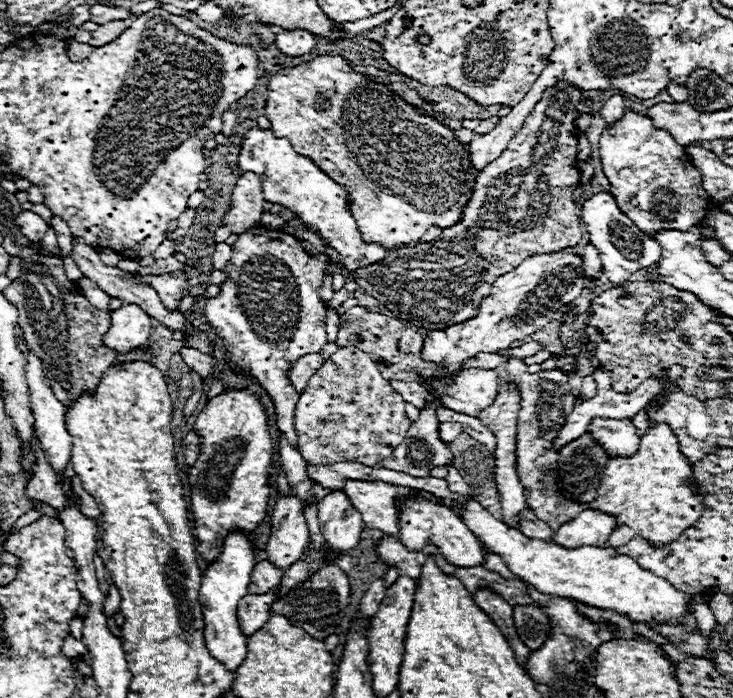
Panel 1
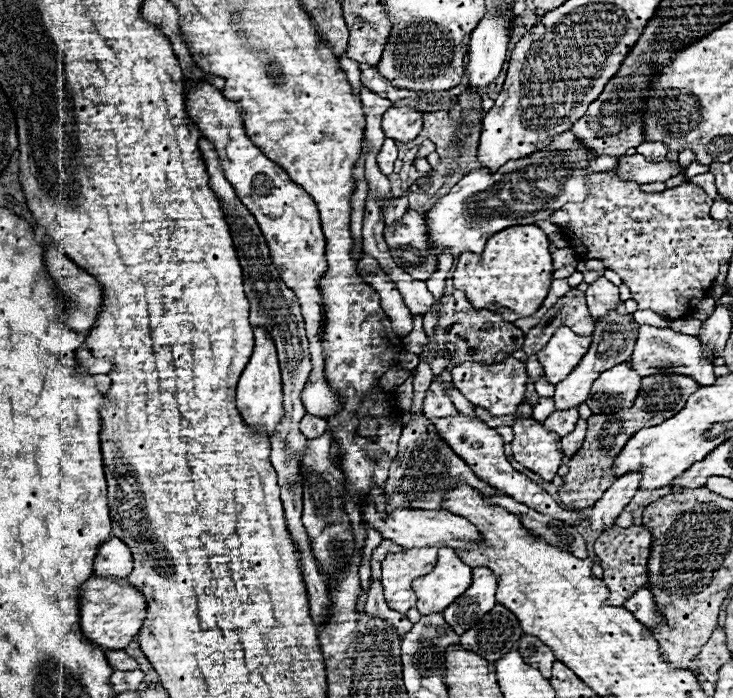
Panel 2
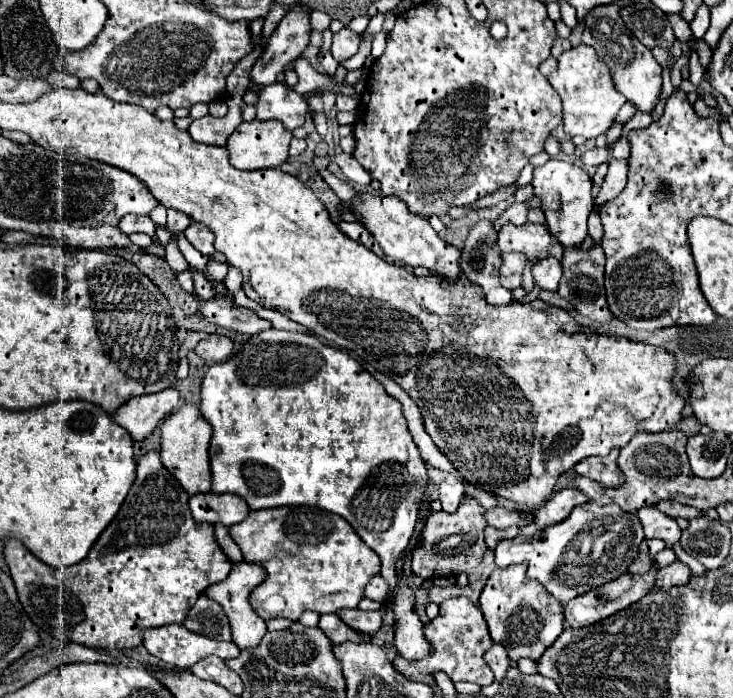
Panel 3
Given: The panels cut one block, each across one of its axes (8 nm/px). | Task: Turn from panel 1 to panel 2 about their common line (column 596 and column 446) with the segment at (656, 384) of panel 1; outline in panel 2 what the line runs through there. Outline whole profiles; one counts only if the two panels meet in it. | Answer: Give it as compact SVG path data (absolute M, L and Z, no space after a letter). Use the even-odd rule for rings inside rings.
M448 370L434 376L430 388L426 390L426 398L424 398L424 416L426 418L448 418L448 416L458 414L450 396L446 394L444 384L452 384L452 374Z

